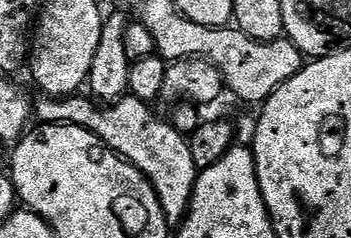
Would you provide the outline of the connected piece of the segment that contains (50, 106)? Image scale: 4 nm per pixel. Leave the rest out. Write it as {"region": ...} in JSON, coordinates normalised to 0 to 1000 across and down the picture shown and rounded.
{"region":[[[362,395],[322,445],[293,445],[242,399],[120,412],[103,487],[120,521],[214,521],[271,555],[325,639],[368,672],[427,752],[450,807],[473,920],[507,933],[541,887],[541,836],[564,761],[564,685],[547,664],[538,584],[496,538],[481,500],[459,504],[405,420]]]}

